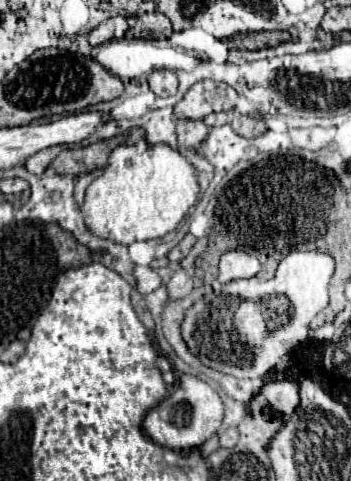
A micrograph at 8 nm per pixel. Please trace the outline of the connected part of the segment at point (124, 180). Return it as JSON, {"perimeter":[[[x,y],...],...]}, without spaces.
{"perimeter":[[[119,145],[111,157],[109,165],[101,177],[97,177],[85,191],[85,203],[81,207],[87,229],[101,239],[115,241],[119,245],[131,245],[135,241],[149,241],[167,235],[173,231],[181,219],[187,215],[189,207],[197,201],[199,185],[195,177],[195,169],[187,163],[187,159],[173,151],[169,145],[155,145],[145,151],[139,151],[135,145]]]}

